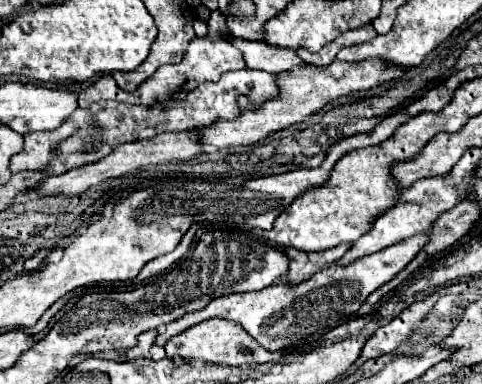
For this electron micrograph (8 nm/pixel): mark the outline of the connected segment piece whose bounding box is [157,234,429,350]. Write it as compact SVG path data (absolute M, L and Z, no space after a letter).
M417 234L377 254L357 258L357 262L349 266L337 266L337 264L327 266L301 284L277 282L257 292L229 294L225 298L215 298L213 302L209 302L209 306L205 306L205 310L185 314L185 318L171 322L165 328L165 332L157 336L157 344L165 346L167 340L171 340L173 336L209 318L229 318L241 324L265 350L291 348L291 346L297 346L299 340L305 340L311 336L321 338L325 332L333 330L341 322L355 316L359 306L365 302L365 298L377 288L381 288L385 282L393 280L423 250L425 242L429 242L429 238L425 234Z

